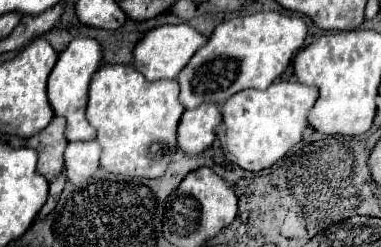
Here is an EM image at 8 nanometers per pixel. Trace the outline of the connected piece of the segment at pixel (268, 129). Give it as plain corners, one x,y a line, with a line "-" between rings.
279,81
271,83
265,91
245,89
229,97
225,105
221,105
223,121
215,131
217,139
221,141
223,155
245,171
261,171
271,167
301,141
303,129
307,127
307,113
317,97
317,87
297,81

